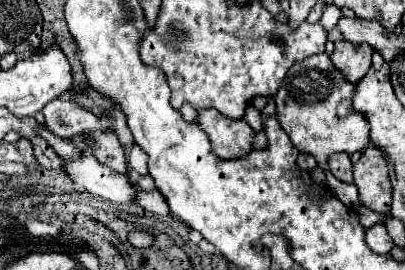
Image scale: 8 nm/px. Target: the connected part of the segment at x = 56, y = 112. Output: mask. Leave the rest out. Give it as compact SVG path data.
M54 99L44 107L42 113L46 117L46 125L58 137L72 137L84 131L106 129L106 121L102 117L94 115L76 101Z

